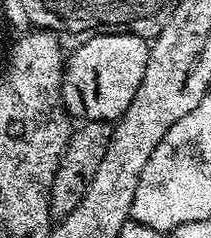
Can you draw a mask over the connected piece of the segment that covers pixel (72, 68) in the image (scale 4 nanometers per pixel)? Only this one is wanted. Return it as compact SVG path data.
M107 34L91 36L80 41L73 53L68 53L61 73L59 100L77 119L77 122L104 120L116 122L131 106L135 90L143 82L143 70L147 70L149 44L141 36Z

